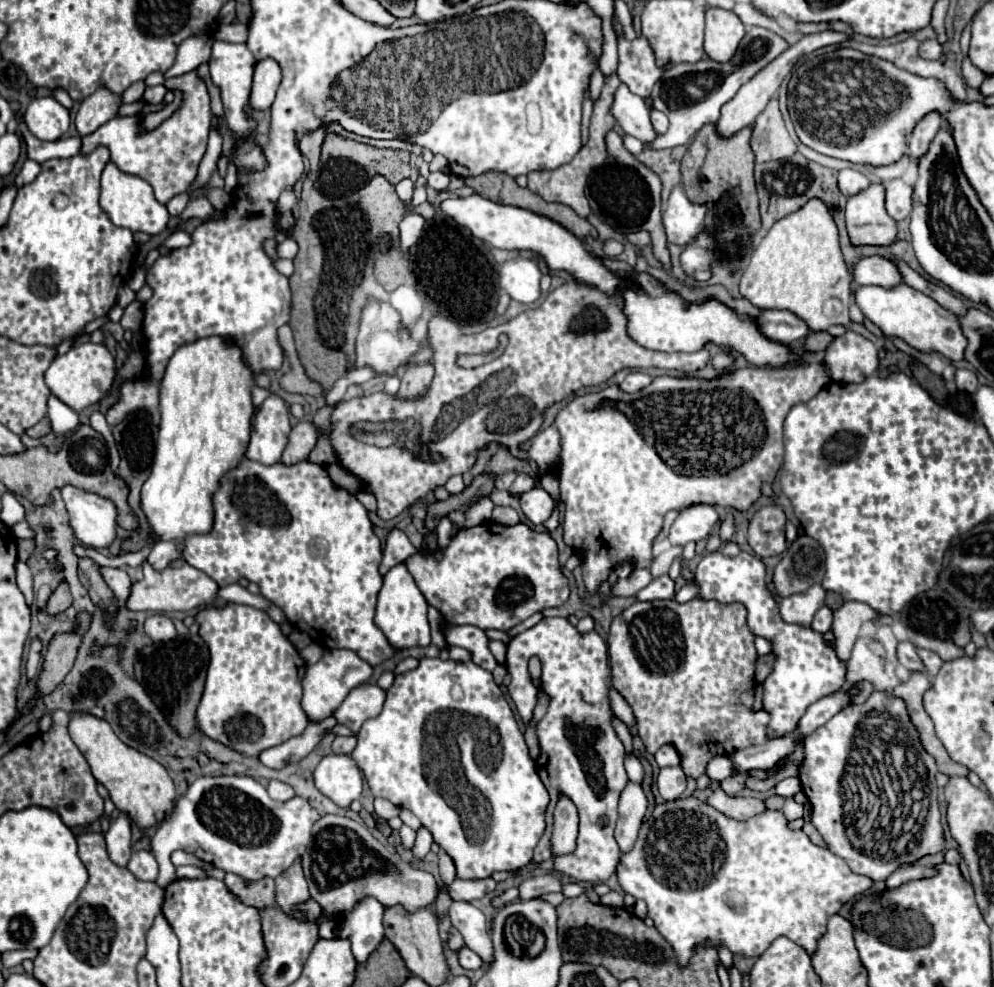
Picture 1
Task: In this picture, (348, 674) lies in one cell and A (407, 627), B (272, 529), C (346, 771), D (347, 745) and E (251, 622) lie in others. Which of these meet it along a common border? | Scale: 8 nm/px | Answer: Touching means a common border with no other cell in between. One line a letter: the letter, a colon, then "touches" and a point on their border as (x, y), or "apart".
A: apart
B: touches (354, 652)
C: apart
D: apart
E: touches (304, 710)

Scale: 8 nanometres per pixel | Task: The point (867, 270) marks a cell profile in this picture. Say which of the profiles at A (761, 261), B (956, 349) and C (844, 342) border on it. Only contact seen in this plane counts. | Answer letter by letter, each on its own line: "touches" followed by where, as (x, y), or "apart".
A: touches (851, 277)
B: touches (879, 285)
C: apart

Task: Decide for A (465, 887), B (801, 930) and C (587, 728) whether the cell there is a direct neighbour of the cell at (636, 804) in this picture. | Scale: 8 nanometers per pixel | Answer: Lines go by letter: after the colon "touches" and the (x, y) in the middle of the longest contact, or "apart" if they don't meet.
A: apart
B: touches (636, 837)
C: touches (617, 818)

